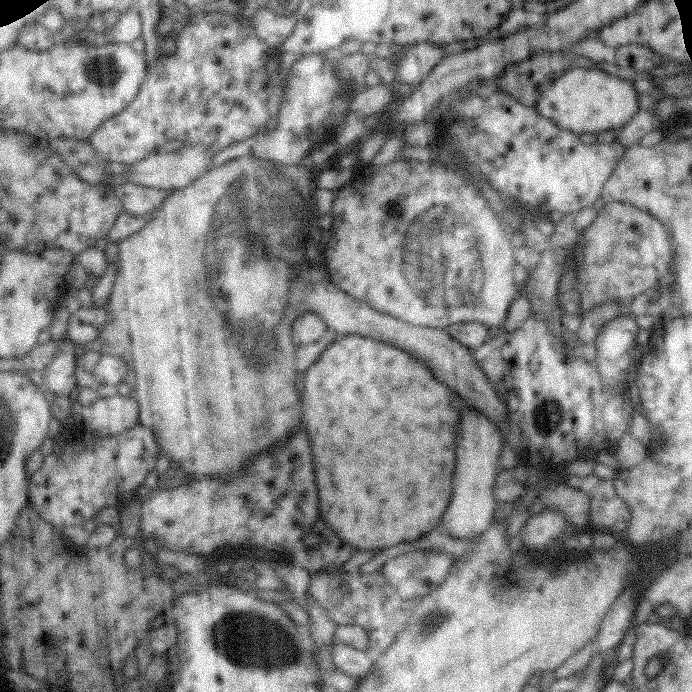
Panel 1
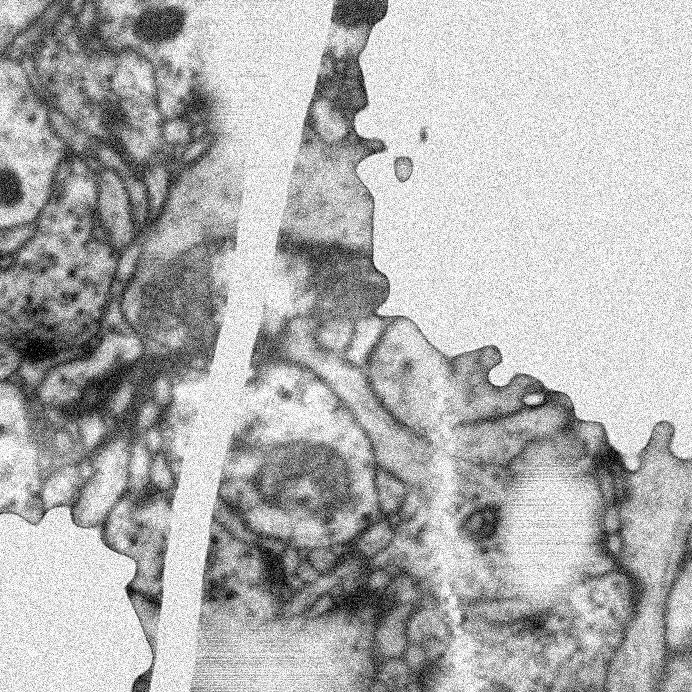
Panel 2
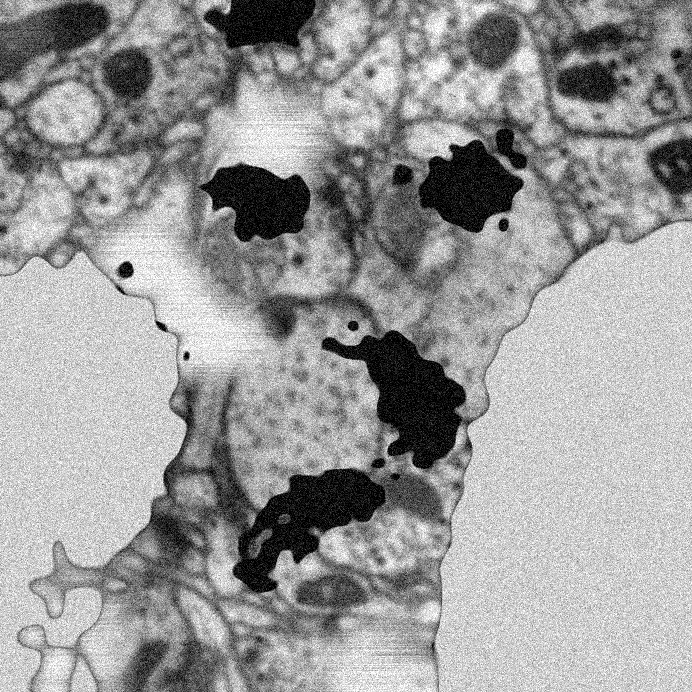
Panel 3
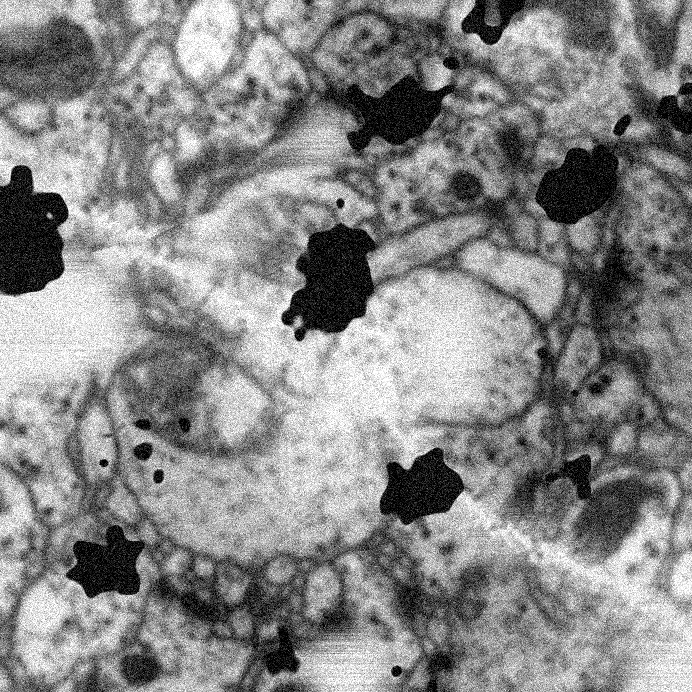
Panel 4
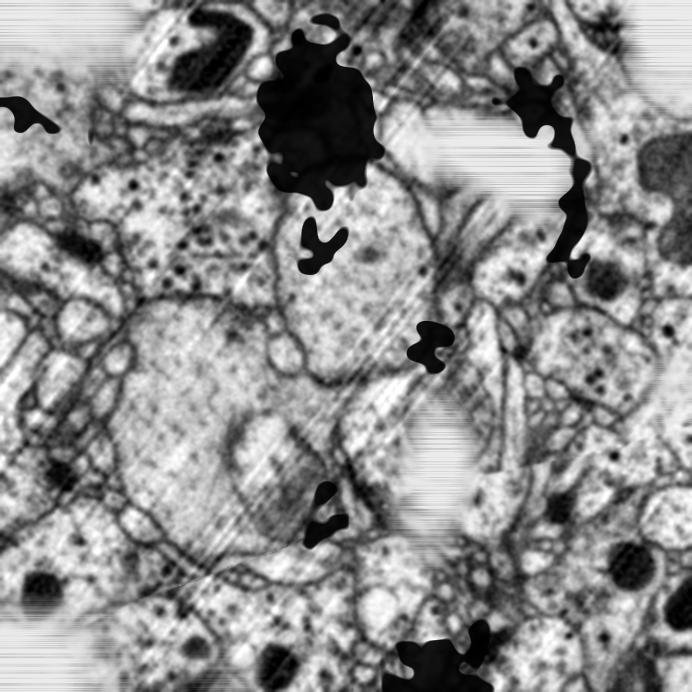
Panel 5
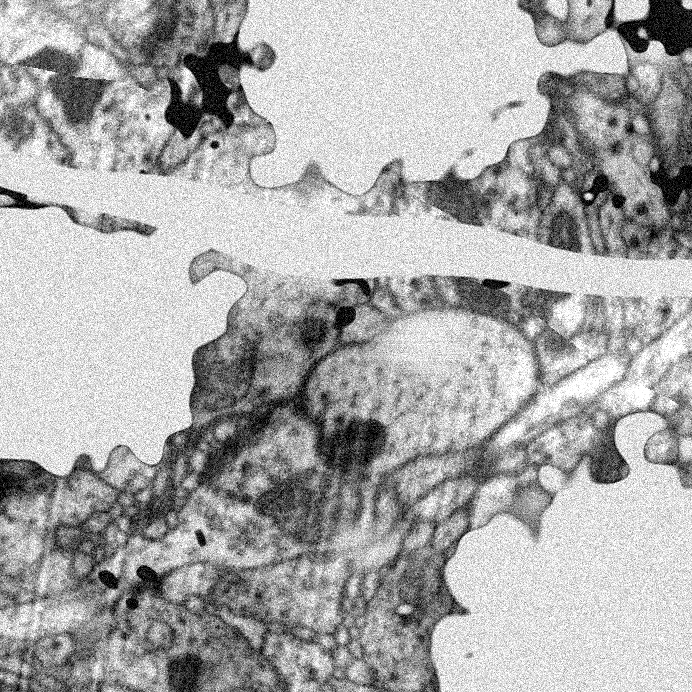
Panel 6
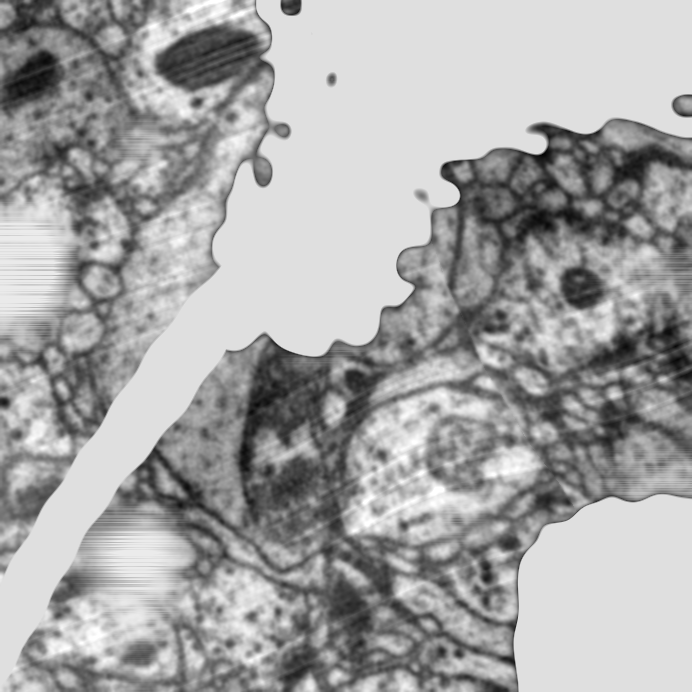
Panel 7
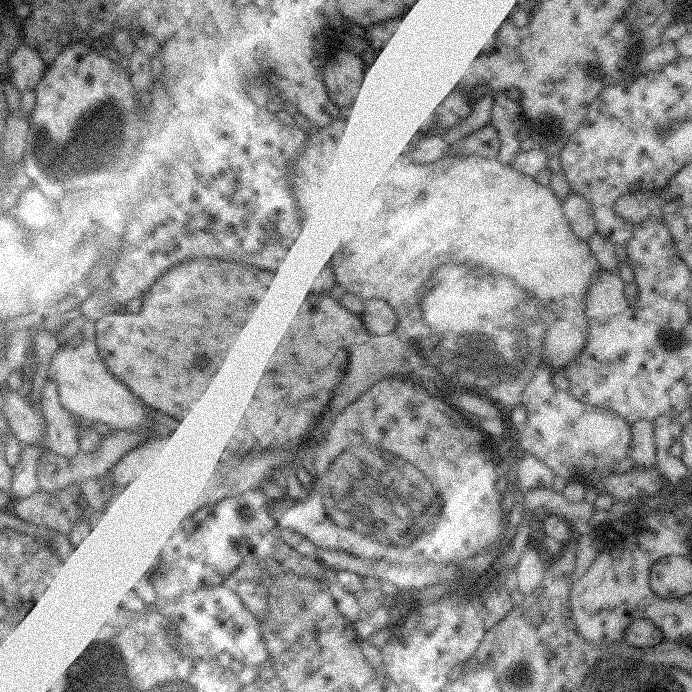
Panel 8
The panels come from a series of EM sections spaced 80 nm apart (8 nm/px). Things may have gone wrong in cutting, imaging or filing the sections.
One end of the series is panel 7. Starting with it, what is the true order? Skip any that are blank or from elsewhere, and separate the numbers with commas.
7, 2, 1, 4, 8, 5, 3, 6

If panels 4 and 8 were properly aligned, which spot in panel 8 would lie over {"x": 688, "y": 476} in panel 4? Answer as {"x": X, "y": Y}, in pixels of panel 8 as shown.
{"x": 16, "y": 165}

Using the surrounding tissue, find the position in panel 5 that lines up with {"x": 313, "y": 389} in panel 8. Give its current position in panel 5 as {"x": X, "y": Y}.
{"x": 359, "y": 340}

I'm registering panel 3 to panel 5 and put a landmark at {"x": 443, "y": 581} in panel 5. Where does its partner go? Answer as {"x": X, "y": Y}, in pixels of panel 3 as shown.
{"x": 314, "y": 95}

